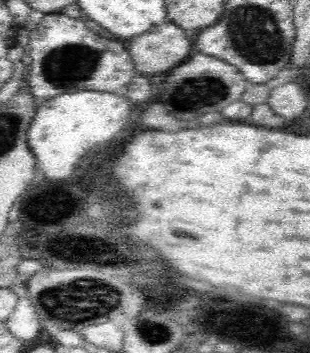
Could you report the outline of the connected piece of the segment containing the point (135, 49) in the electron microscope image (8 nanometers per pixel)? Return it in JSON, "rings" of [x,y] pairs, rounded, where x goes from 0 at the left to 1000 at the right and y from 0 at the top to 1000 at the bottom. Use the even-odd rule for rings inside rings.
{"rings":[[[552,59],[429,105],[406,119],[406,136],[435,198],[477,221],[568,190],[629,144],[594,82]]]}

